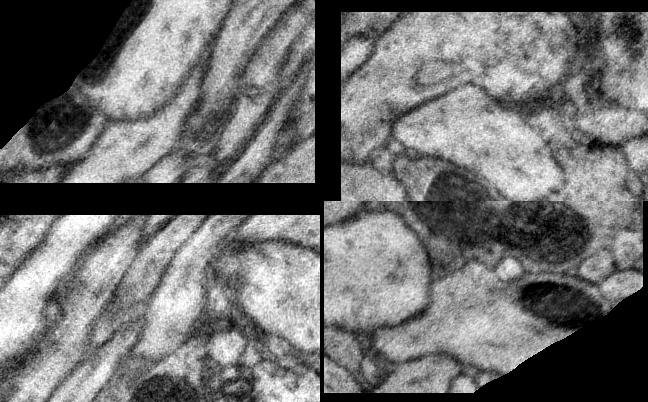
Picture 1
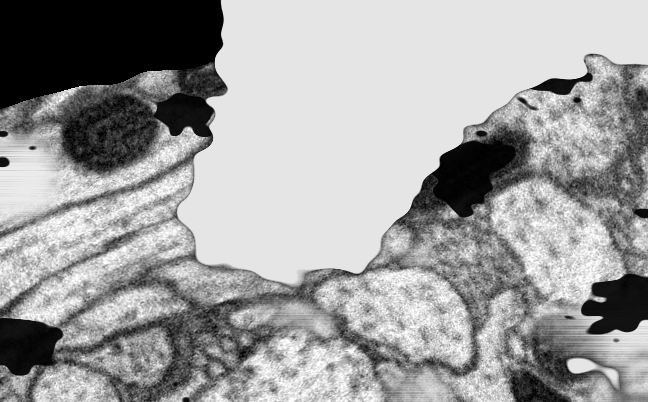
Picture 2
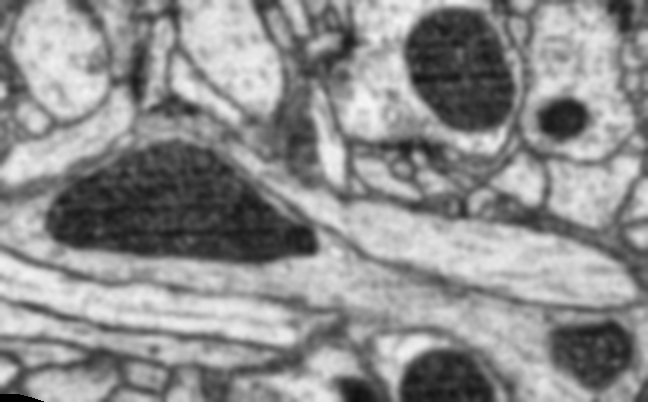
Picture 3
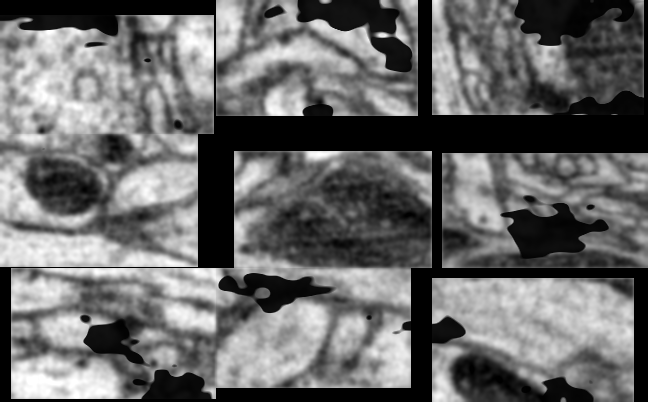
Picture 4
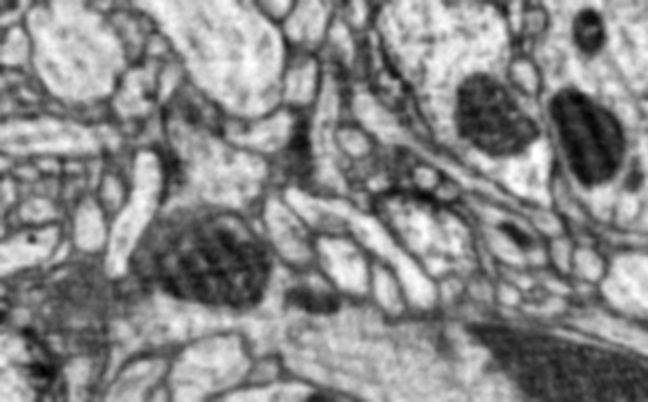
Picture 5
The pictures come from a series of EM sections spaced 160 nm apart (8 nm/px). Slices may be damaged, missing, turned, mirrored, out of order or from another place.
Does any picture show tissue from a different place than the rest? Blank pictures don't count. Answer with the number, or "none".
none

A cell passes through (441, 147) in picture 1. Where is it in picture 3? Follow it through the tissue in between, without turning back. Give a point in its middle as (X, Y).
(60, 52)

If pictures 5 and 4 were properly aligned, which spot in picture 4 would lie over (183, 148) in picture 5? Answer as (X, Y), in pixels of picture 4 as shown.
(317, 82)

